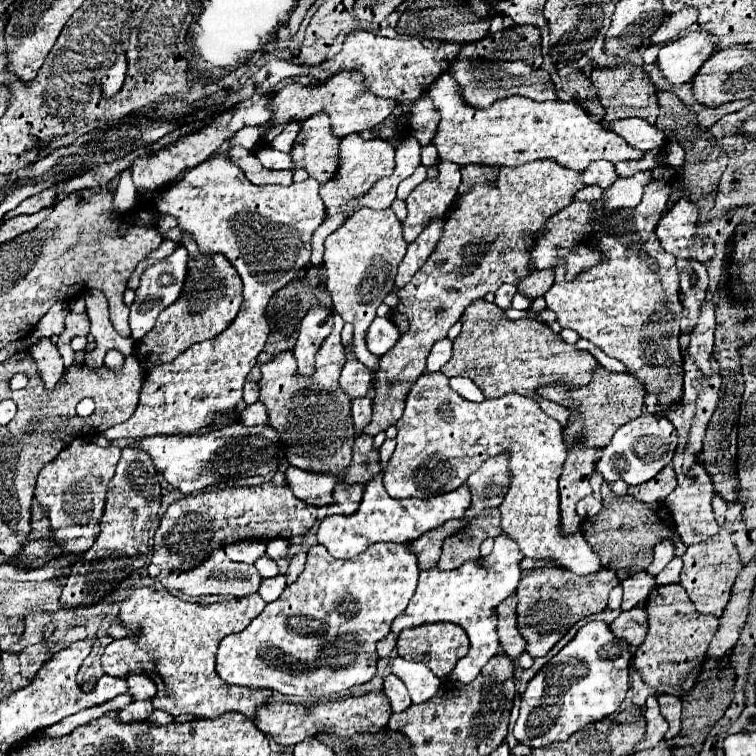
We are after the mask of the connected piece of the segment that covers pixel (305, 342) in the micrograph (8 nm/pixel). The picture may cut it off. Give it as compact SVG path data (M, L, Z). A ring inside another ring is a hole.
M314 306L302 318L300 334L294 346L294 358L298 364L300 378L314 374L314 354L322 340L332 332L332 314L324 306Z

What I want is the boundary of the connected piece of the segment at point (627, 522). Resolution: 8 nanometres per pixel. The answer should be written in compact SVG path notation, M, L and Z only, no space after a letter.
M608 482L602 484L602 510L600 514L592 518L582 520L582 534L586 542L600 554L600 560L606 568L616 570L620 582L634 572L646 570L652 564L652 548L662 538L676 538L676 556L682 556L686 552L684 544L680 544L680 538L674 528L674 520L670 510L664 504L644 504L634 500L632 496L618 496L610 490Z

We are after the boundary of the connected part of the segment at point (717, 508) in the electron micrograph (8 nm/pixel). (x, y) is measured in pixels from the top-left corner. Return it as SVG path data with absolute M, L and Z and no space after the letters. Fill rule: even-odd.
M714 494L714 500L712 500L712 510L714 510L714 516L716 516L716 522L722 526L724 524L724 514L726 514L726 508L728 504L724 500L720 500L720 494Z

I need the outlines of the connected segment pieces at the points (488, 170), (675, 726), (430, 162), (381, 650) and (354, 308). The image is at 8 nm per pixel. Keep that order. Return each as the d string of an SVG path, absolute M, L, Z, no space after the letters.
M468 164L460 168L462 172L462 182L460 182L460 192L466 192L468 186L478 184L478 182L486 182L486 180L496 180L498 168L494 166L478 166L478 164Z
M670 694L658 696L658 702L660 702L660 708L662 708L662 716L668 722L666 738L670 740L670 738L674 738L680 732L680 710L682 710L682 702L680 702L678 696L670 696Z
M433 144L421 148L421 162L427 167L438 165L439 156Z
M388 634L388 636L386 636L384 640L380 640L378 646L376 646L378 658L386 658L386 656L394 650L394 646L396 646L396 636L394 636L394 634Z
M360 208L324 242L326 290L332 298L334 310L344 318L344 322L354 324L352 352L364 366L368 366L368 370L372 370L372 376L376 376L378 356L374 356L366 346L366 330L376 318L376 308L382 304L384 296L394 290L394 278L404 254L406 242L402 238L402 224L392 208Z

